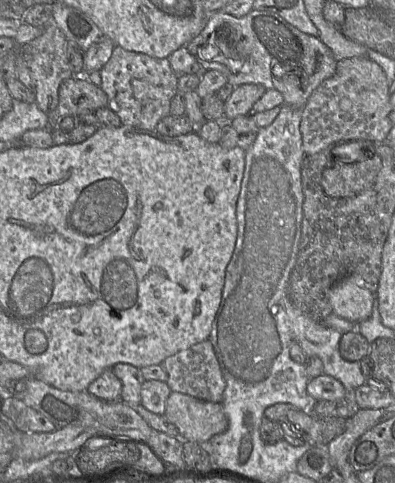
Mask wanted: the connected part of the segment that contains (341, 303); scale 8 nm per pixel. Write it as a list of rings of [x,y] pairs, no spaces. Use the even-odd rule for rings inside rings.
[[[349,276],[335,282],[329,292],[332,312],[355,324],[371,316],[374,299],[375,294],[360,286],[355,277]]]

